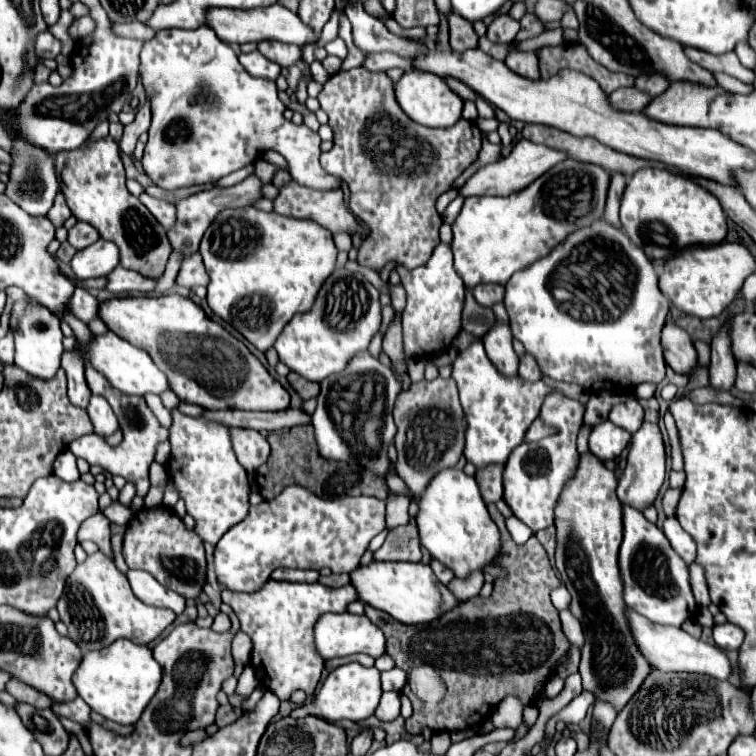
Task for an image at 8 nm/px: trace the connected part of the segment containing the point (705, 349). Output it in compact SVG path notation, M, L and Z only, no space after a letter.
M703 341L695 342L695 349L698 354L697 366L709 366L710 364L710 346Z

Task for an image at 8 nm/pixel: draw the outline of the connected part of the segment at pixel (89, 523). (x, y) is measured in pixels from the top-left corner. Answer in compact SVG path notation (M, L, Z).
M99 512L91 518L87 518L83 524L81 524L81 530L77 534L79 542L83 540L93 540L99 550L107 556L113 556L111 552L111 532L109 532L109 520Z

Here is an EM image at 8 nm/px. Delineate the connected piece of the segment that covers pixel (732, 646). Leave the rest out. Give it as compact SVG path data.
M725 622L725 624L713 628L713 640L723 650L739 650L739 646L743 642L743 630L739 630L739 626L735 626L731 622Z

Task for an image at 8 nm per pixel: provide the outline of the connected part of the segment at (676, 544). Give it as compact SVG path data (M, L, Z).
M667 518L663 522L663 532L667 536L667 540L671 542L673 550L687 562L691 564L695 560L695 542L693 538L689 538L689 534L681 528L681 524L677 522L677 518Z

